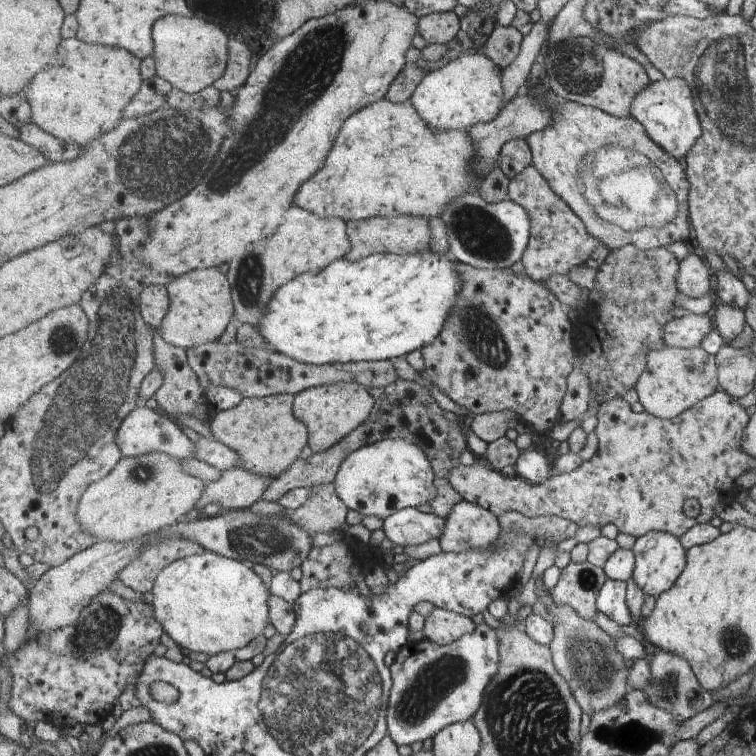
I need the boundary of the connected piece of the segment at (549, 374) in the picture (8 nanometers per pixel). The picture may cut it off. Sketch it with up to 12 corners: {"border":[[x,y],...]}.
{"border":[[463,268],[425,376],[472,417],[562,421],[570,313]]}

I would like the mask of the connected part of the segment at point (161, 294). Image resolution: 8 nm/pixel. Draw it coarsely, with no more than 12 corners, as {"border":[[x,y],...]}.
{"border":[[167,284],[140,297],[143,319],[160,328],[170,308]]}

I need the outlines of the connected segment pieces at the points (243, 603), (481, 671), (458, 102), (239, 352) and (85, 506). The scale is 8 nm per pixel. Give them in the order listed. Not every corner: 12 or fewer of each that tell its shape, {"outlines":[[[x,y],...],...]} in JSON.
{"outlines":[[[212,551],[167,566],[152,605],[186,652],[237,651],[270,588]],[[480,624],[449,645],[406,646],[389,665],[398,746],[474,719],[500,669]],[[484,51],[427,73],[410,99],[437,130],[470,130],[505,106]],[[217,341],[187,352],[205,400],[244,398],[337,382],[374,390],[399,380],[391,360],[313,365]],[[163,452],[123,458],[85,490],[98,541],[175,526],[207,482]]]}

